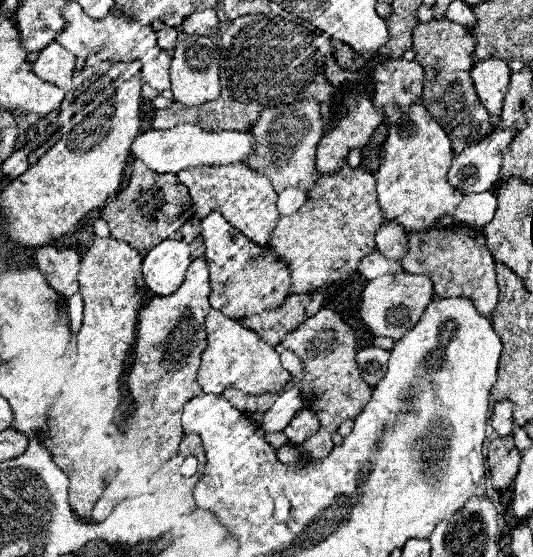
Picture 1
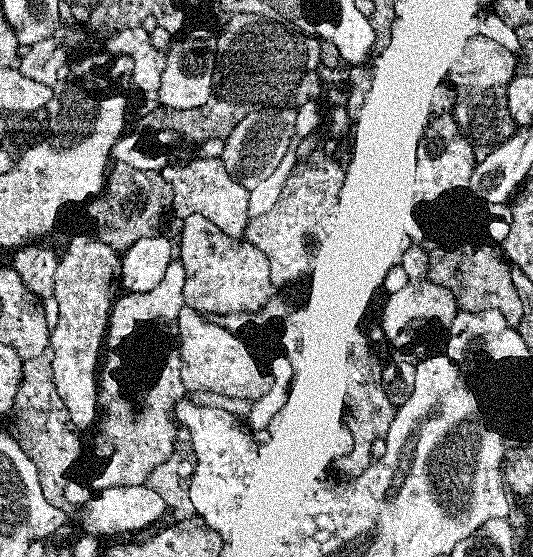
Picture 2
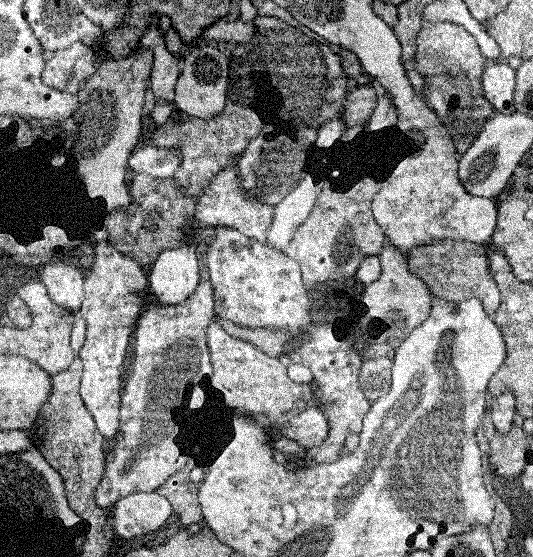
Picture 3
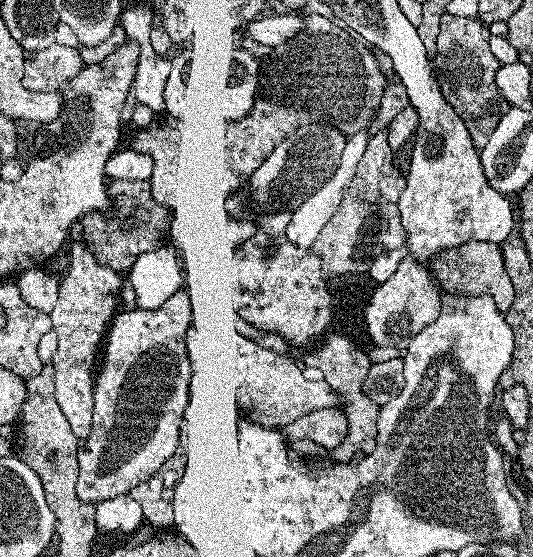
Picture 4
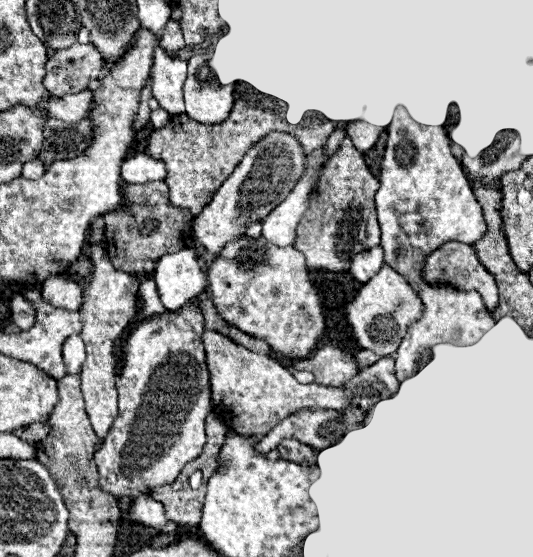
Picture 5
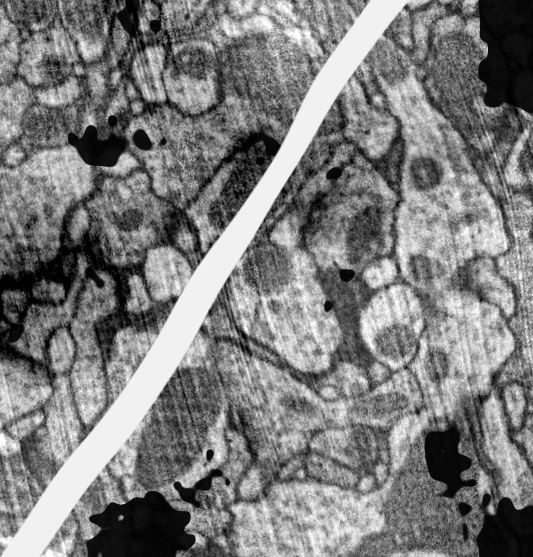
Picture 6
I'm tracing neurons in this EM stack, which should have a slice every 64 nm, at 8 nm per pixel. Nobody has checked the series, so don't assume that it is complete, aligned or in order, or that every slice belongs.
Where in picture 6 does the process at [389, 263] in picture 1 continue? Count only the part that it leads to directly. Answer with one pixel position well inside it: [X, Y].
[383, 271]

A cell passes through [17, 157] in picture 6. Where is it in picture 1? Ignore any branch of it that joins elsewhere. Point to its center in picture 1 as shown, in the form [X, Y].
[18, 165]

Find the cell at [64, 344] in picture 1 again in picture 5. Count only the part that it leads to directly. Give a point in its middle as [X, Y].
[42, 346]

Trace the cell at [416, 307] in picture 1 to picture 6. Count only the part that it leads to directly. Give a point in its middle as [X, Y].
[389, 328]

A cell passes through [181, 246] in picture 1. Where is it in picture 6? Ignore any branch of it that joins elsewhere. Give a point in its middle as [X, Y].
[169, 276]

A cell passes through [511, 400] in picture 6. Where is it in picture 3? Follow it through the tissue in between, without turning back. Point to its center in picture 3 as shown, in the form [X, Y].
[503, 409]

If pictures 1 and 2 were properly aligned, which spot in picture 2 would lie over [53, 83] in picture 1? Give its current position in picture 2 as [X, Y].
[37, 82]

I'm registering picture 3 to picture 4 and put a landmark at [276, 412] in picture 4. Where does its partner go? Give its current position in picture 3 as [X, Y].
[260, 413]

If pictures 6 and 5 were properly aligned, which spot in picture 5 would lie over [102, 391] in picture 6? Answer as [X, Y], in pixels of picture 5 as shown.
[113, 398]

